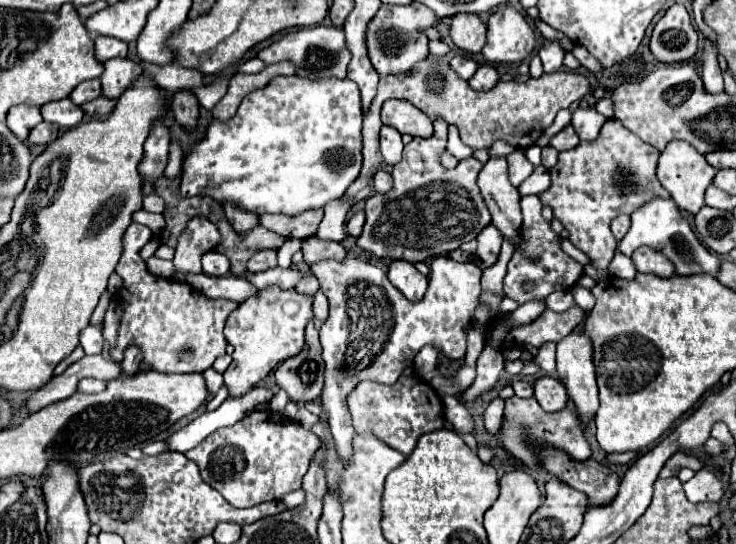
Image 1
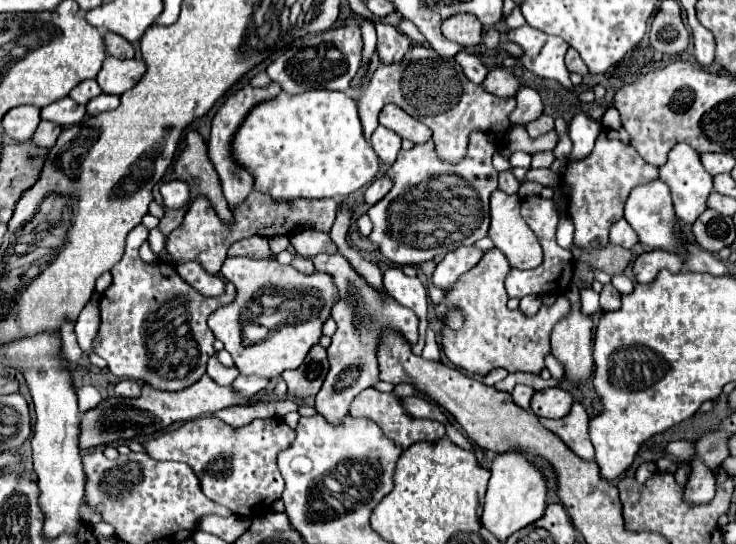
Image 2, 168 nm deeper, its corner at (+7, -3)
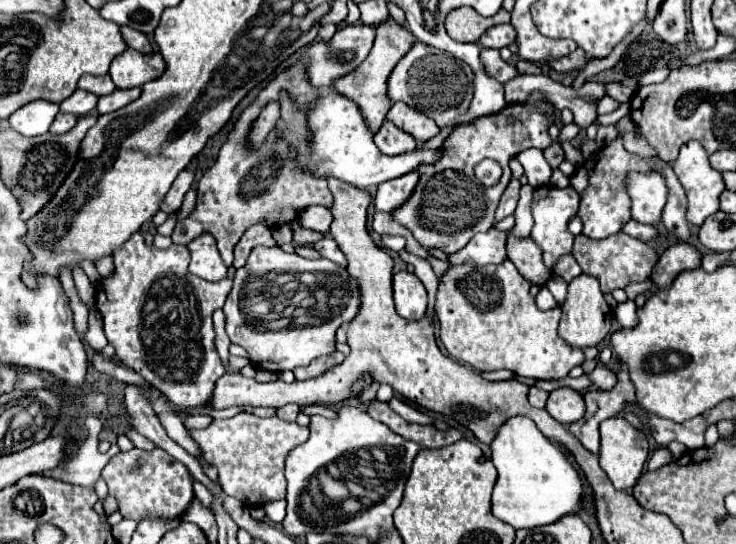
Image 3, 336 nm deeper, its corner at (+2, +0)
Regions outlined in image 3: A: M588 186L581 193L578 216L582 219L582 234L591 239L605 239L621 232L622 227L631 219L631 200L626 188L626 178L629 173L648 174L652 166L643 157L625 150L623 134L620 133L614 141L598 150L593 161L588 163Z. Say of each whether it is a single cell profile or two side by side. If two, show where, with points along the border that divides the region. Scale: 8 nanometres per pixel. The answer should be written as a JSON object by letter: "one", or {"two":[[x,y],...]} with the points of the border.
{"A":"one"}

